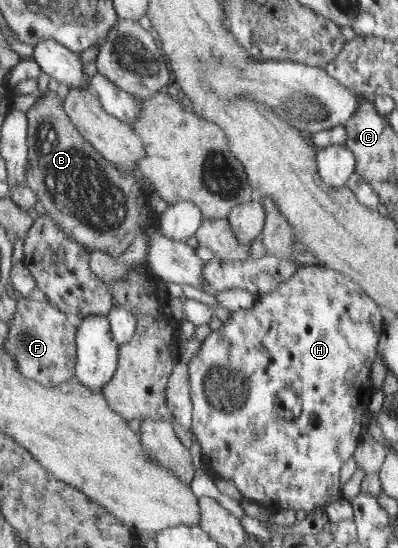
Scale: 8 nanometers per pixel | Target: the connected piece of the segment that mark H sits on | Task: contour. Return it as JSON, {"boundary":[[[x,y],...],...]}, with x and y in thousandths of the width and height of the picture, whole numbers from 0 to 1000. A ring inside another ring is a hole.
{"boundary":[[[807,482],[761,484],[734,504],[706,515],[686,531],[646,544],[631,564],[583,568],[580,580],[560,597],[535,604],[508,624],[508,635],[475,666],[475,697],[485,732],[485,774],[480,785],[495,792],[515,843],[533,865],[550,865],[573,878],[583,878],[608,905],[643,914],[676,931],[739,931],[781,936],[786,927],[824,923],[832,916],[857,909],[852,901],[852,854],[857,847],[884,832],[897,799],[922,774],[922,737],[930,737],[932,697],[927,697],[927,668],[945,651],[942,631],[957,617],[957,577],[940,546],[912,533],[910,524],[869,502],[812,487]],[[701,712],[731,712],[751,734],[751,755],[731,768],[716,768],[701,759],[691,745],[691,723]]]}

